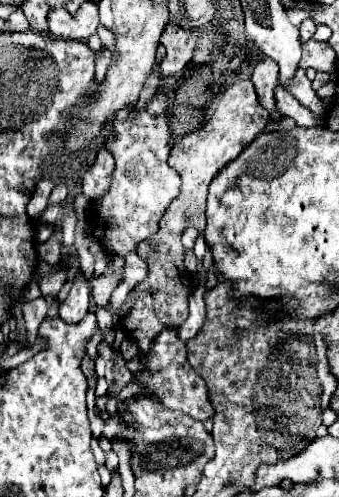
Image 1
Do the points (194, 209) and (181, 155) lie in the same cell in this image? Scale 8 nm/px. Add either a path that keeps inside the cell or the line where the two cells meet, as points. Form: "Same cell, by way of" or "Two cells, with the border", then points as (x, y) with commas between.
Same cell, by way of (188, 182)

